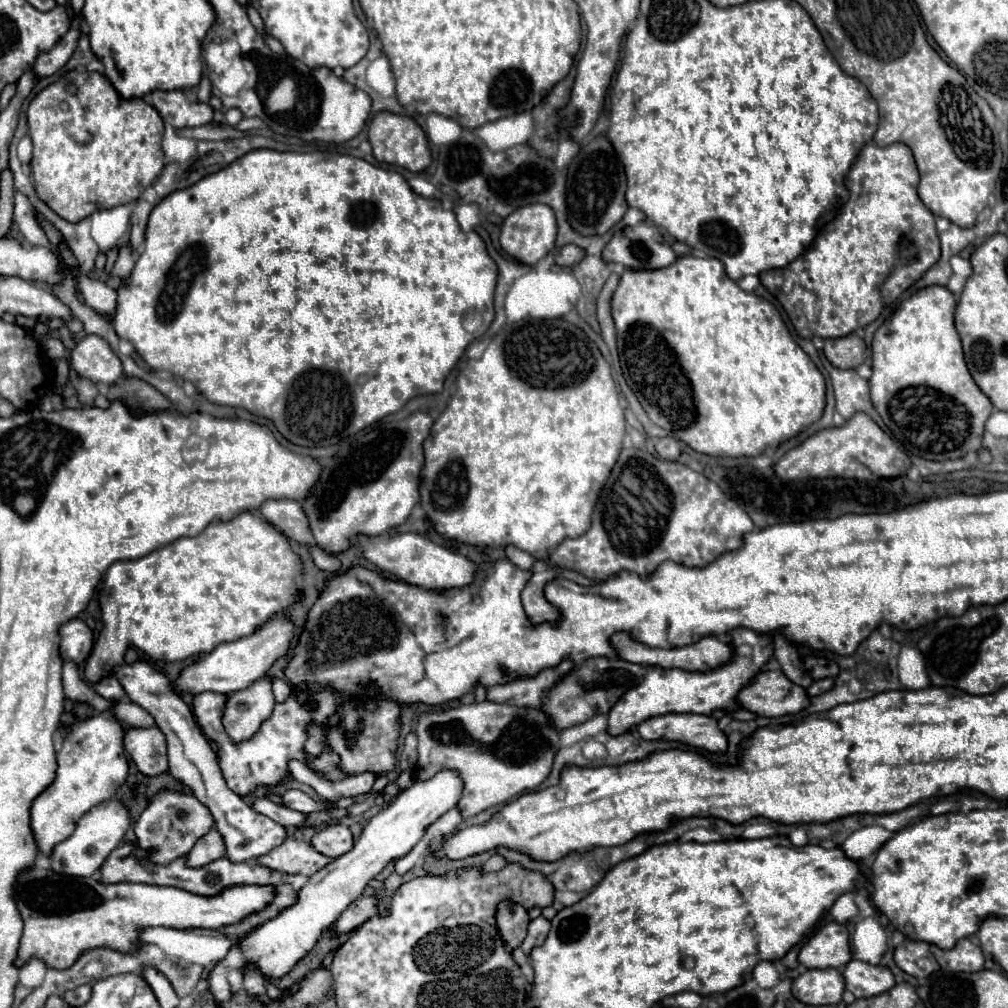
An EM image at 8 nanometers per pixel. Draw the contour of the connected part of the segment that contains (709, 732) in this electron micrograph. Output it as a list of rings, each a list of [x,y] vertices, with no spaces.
[[[667,713],[645,719],[637,725],[642,739],[669,739],[681,741],[691,747],[707,749],[713,753],[723,753],[727,749],[727,739],[717,727],[717,721],[707,715],[697,713]]]

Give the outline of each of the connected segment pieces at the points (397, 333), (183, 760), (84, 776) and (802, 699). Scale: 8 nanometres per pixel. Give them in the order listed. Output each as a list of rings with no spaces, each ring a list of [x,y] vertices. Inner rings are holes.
[[[255,149],[227,165],[227,169],[207,175],[187,189],[169,193],[151,211],[145,249],[135,261],[131,275],[117,289],[113,327],[117,337],[133,343],[151,369],[169,371],[175,379],[191,381],[215,405],[247,409],[257,417],[269,419],[293,445],[323,447],[339,443],[343,437],[355,435],[385,415],[399,411],[411,397],[439,393],[465,347],[489,329],[495,317],[495,281],[497,265],[487,255],[481,237],[475,231],[463,233],[453,211],[435,207],[435,199],[415,195],[399,173],[351,155]]]
[[[137,661],[133,665],[127,665],[127,663],[117,665],[111,671],[111,675],[121,685],[125,683],[125,693],[133,703],[141,705],[145,711],[149,711],[155,717],[157,727],[167,737],[169,775],[173,775],[177,781],[187,785],[193,791],[193,795],[203,805],[207,805],[211,809],[211,813],[215,817],[215,829],[223,835],[225,845],[227,845],[227,853],[225,853],[227,859],[231,859],[235,863],[249,861],[249,859],[255,859],[259,855],[269,853],[271,849],[279,847],[285,841],[285,827],[283,825],[253,811],[251,805],[247,805],[237,793],[233,793],[225,785],[225,779],[223,779],[223,773],[219,769],[219,763],[217,763],[213,749],[209,747],[203,733],[197,729],[189,707],[185,705],[185,701],[179,697],[179,693],[173,689],[171,681],[163,673],[155,671],[145,661]]]
[[[113,709],[75,721],[65,729],[63,747],[57,753],[57,777],[55,781],[33,801],[31,827],[37,847],[43,855],[51,855],[51,849],[71,837],[77,821],[101,801],[107,801],[125,783],[129,763],[123,747],[125,725],[121,725]]]
[[[761,671],[747,687],[741,689],[737,701],[741,707],[763,715],[763,717],[783,717],[795,715],[807,709],[811,697],[807,691],[793,681],[787,681],[787,675],[777,671]]]

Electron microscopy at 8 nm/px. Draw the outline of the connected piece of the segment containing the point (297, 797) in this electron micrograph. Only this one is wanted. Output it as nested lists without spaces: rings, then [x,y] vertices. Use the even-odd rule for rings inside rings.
[[[289,789],[283,793],[283,805],[287,809],[293,809],[293,811],[299,811],[299,813],[313,813],[313,811],[323,811],[323,809],[329,809],[333,807],[335,803],[319,803],[319,801],[313,801],[307,793],[299,791],[299,789]]]

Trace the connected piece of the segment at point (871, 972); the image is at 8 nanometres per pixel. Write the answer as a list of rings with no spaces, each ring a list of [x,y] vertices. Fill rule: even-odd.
[[[851,959],[845,965],[843,977],[845,977],[845,987],[855,997],[875,997],[895,985],[893,973],[887,967],[871,965],[859,959]]]

